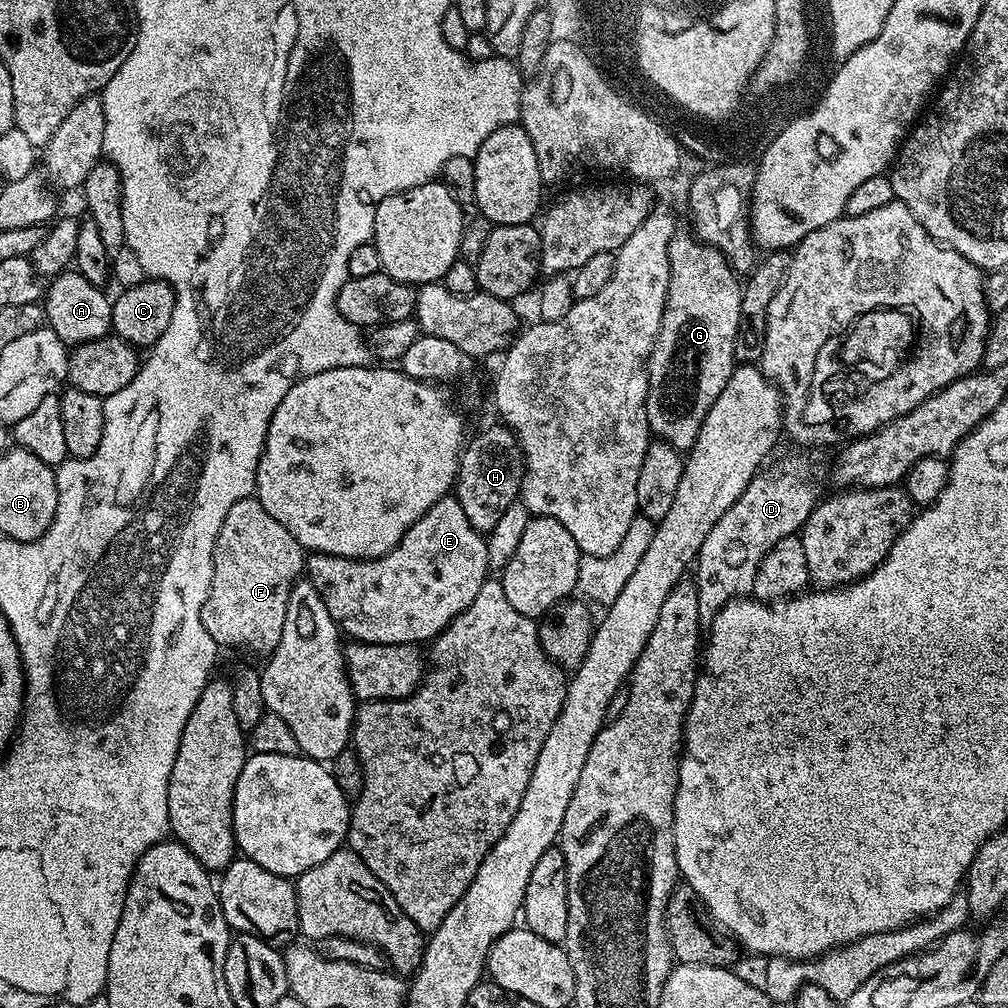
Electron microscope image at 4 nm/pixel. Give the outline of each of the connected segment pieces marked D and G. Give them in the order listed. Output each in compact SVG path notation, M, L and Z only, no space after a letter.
M784 460L754 477L750 486L742 490L738 502L714 522L714 530L706 534L706 542L702 542L702 550L695 558L694 583L701 621L711 622L722 606L751 593L762 558L782 538L797 535L817 503L816 488L800 460Z
M692 234L677 235L668 257L670 286L662 326L648 360L646 410L648 427L657 441L687 450L694 446L710 406L714 406L738 364L734 342L742 306L742 280L719 250Z

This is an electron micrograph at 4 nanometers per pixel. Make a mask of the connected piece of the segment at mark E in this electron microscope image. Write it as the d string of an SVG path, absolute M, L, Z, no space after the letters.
M455 495L443 496L418 522L406 530L396 548L391 548L376 560L351 560L331 556L325 552L312 552L306 560L306 579L316 588L330 610L330 618L338 621L353 641L361 644L414 644L431 642L447 628L449 622L462 614L478 598L485 580L489 579L487 539L466 518Z

